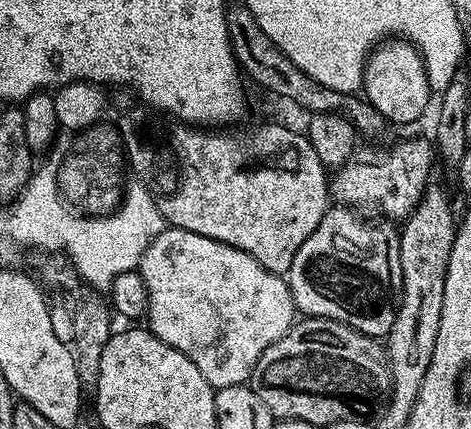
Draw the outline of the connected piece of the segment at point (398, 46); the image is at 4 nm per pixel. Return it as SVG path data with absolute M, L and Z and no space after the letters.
M386 39L369 55L365 63L363 97L385 117L390 126L413 125L429 109L429 80L421 51L410 41Z

